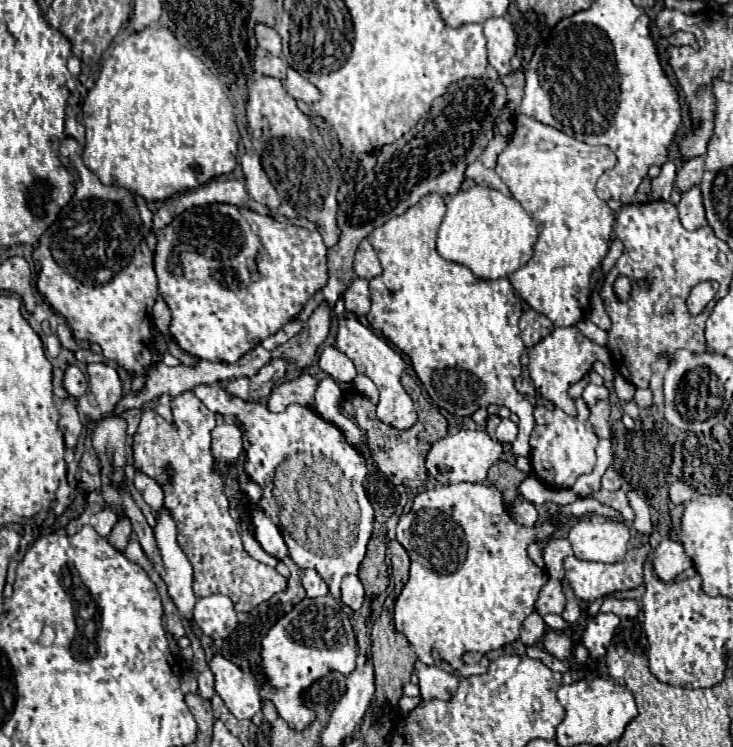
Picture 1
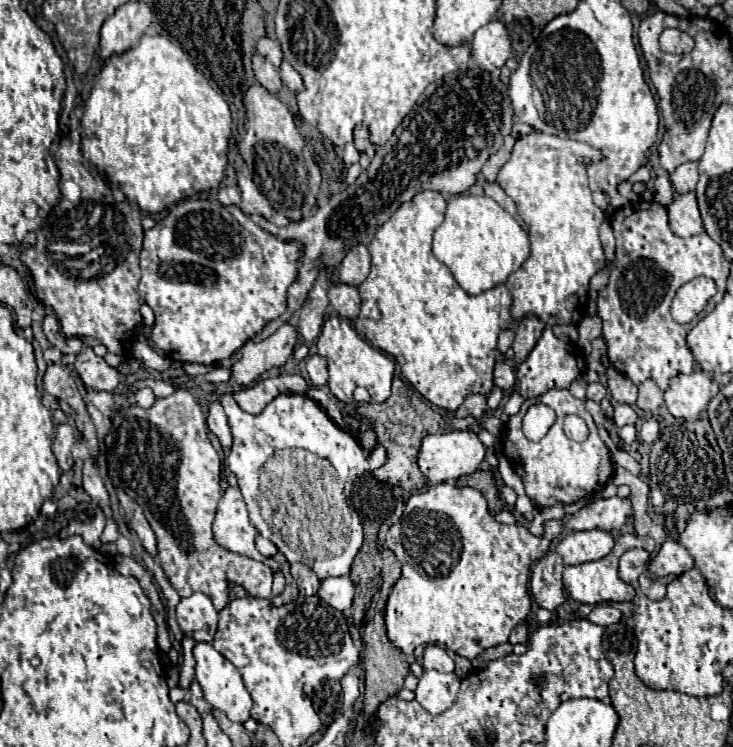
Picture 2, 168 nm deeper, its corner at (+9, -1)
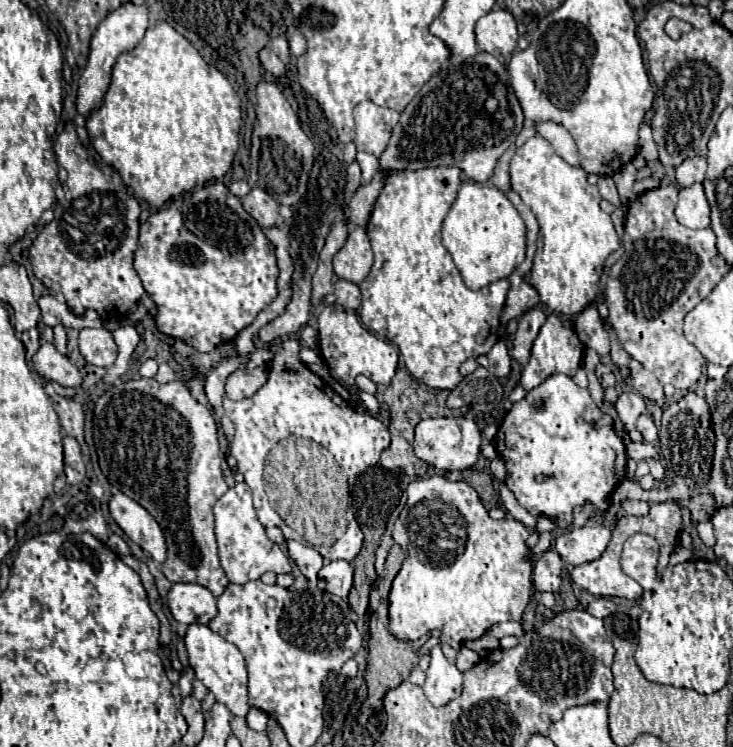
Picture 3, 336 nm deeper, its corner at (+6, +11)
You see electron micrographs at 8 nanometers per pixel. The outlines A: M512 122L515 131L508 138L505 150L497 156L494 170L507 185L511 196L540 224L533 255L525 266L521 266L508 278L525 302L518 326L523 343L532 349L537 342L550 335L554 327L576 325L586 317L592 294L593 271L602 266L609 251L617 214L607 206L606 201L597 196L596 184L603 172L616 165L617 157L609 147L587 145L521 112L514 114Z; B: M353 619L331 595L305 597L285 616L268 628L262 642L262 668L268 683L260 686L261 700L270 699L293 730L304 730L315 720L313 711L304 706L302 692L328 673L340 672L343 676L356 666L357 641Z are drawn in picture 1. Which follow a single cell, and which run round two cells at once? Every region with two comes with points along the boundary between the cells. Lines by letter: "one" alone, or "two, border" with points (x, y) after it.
A: two, border (525, 307), (533, 308), (542, 313), (554, 326)
B: one

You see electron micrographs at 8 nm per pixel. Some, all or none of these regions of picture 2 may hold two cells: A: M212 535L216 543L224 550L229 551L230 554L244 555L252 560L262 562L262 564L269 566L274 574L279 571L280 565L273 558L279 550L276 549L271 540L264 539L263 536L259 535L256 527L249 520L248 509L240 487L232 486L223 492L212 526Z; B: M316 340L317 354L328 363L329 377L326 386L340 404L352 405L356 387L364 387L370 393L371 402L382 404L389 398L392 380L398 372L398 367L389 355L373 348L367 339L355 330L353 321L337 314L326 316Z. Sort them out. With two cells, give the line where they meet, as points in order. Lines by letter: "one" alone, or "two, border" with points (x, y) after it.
A: two, border (258, 534), (254, 541), (256, 548), (264, 555), (272, 557)
B: one

